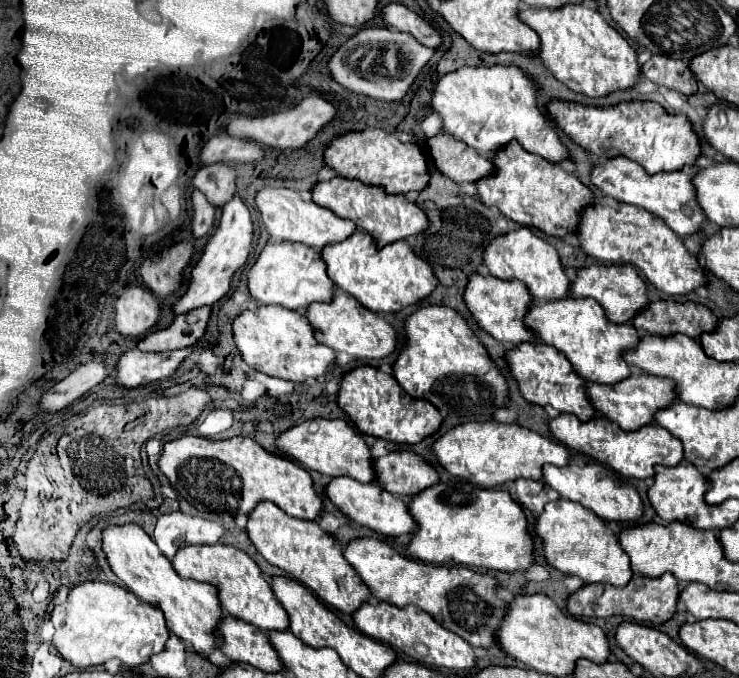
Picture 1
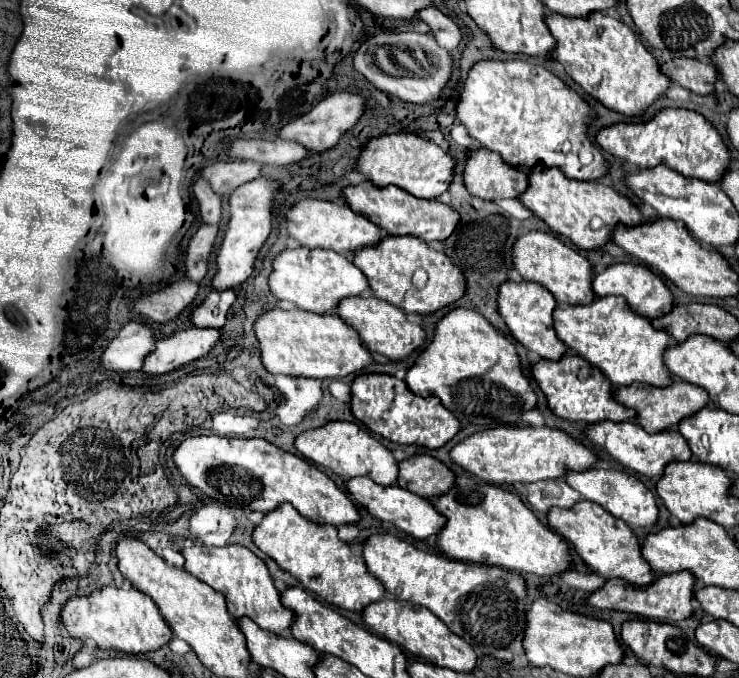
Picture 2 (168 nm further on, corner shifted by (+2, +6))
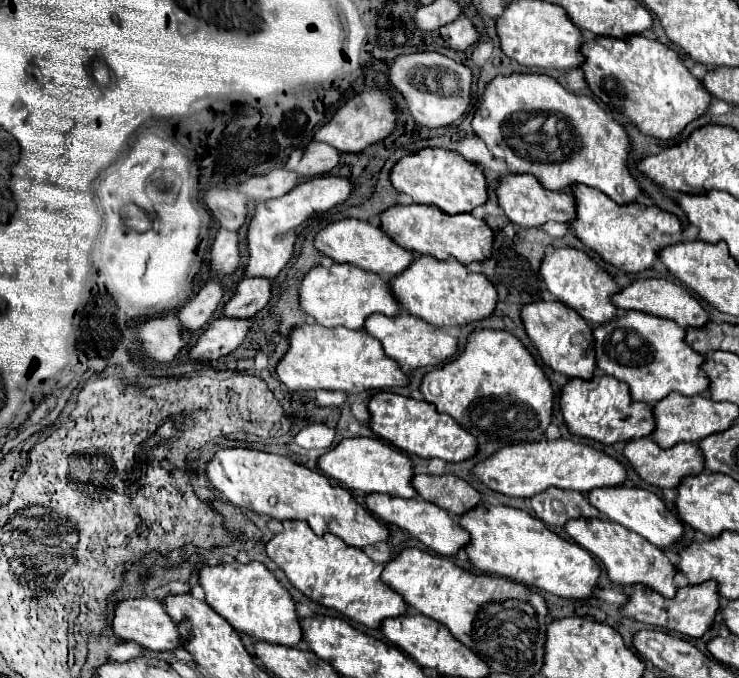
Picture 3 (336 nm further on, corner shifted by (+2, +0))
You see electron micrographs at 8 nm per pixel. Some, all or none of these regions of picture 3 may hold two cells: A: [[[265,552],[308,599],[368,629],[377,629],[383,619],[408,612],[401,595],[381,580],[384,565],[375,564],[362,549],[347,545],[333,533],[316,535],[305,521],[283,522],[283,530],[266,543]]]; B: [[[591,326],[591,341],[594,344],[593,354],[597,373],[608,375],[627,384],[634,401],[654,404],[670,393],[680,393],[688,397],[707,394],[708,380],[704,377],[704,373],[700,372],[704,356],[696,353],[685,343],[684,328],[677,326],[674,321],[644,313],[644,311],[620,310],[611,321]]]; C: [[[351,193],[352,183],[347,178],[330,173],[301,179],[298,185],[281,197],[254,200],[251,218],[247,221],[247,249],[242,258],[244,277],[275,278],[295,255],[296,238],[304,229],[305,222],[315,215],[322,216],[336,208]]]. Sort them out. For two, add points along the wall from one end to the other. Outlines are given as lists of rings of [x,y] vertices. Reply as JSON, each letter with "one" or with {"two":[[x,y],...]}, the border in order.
{"A":"one","B":"one","C":"one"}

